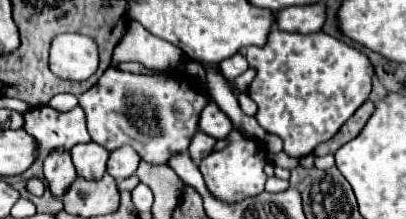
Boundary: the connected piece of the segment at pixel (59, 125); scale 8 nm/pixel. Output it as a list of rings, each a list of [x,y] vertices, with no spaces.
[[[38,106],[26,112],[24,118],[26,132],[34,134],[36,138],[46,138],[46,154],[54,146],[68,150],[80,142],[90,142],[84,110],[80,106],[70,112],[58,112],[50,106]]]

